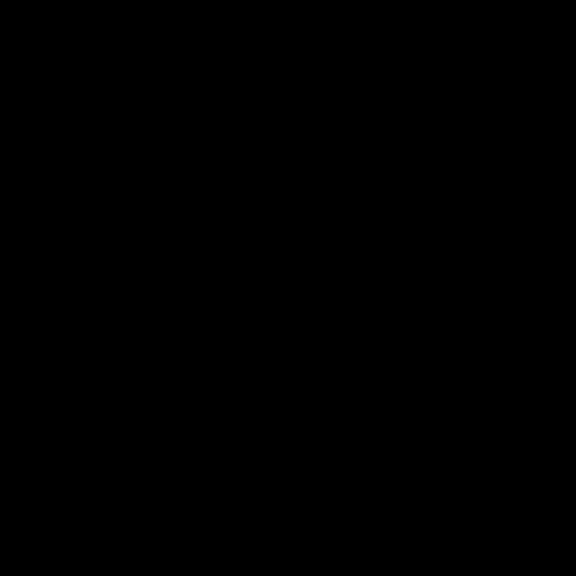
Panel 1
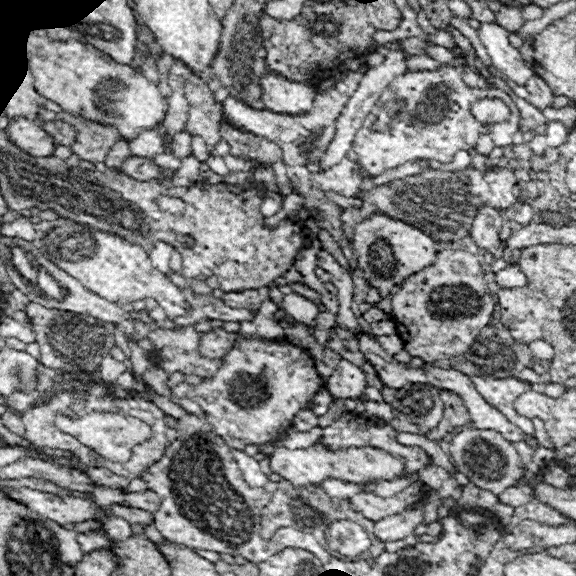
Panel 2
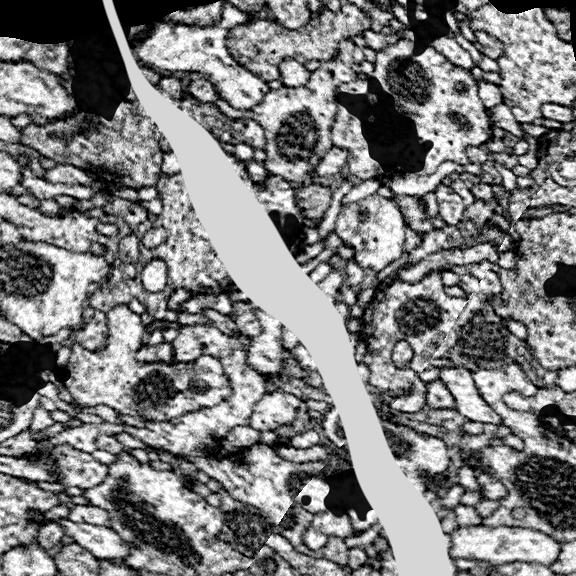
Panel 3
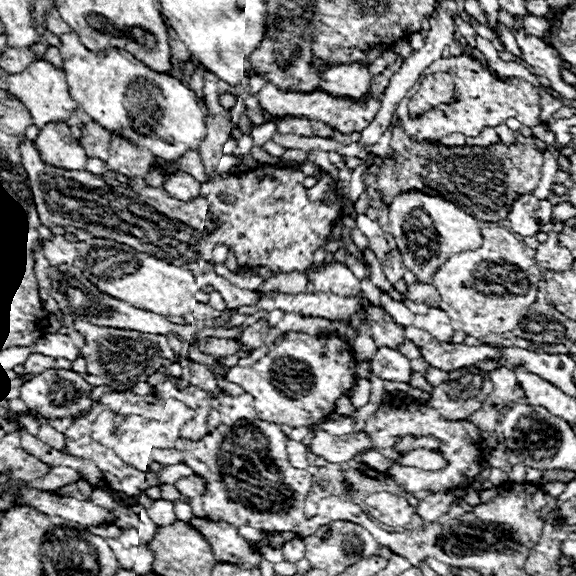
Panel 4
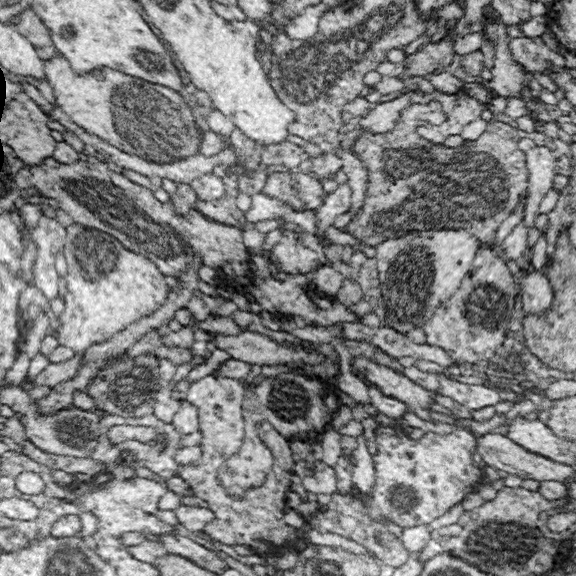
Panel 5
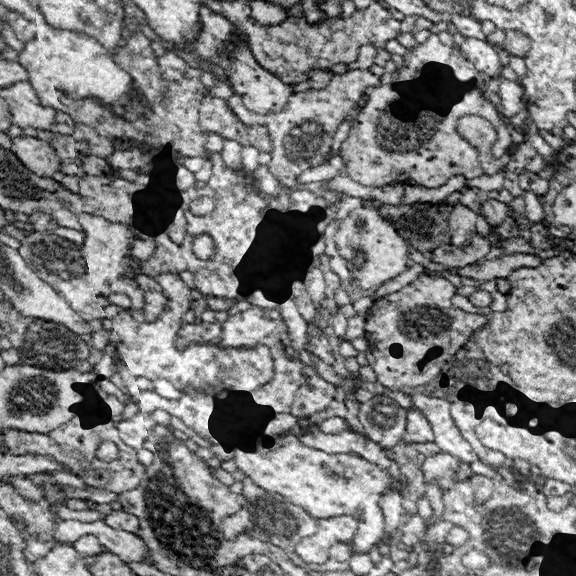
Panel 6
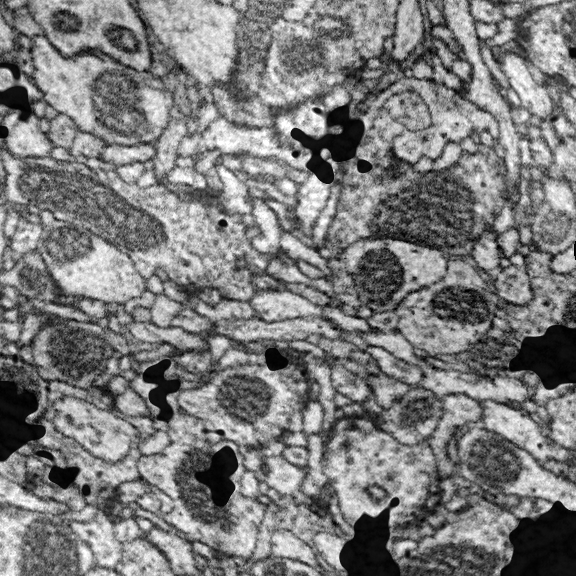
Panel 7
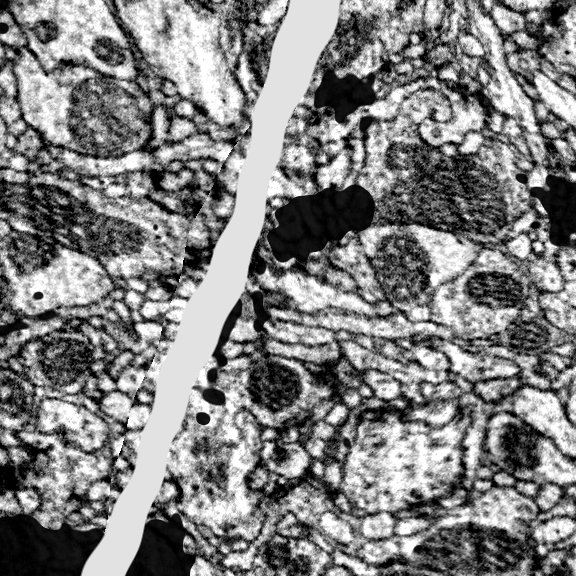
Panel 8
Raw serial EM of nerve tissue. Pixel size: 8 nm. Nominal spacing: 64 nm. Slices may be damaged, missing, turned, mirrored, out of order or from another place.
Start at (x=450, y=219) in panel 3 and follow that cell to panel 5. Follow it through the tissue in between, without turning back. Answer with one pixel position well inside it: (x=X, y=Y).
(x=515, y=246)

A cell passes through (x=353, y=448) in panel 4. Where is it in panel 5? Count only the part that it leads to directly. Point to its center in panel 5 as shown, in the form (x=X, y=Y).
(x=323, y=478)

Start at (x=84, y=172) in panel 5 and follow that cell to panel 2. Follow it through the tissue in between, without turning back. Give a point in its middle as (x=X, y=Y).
(x=222, y=235)

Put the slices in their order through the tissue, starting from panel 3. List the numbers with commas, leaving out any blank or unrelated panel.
3, 6, 2, 4, 7, 8, 5

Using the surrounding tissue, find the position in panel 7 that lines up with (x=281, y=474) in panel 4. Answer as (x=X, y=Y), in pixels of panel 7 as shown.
(x=236, y=498)

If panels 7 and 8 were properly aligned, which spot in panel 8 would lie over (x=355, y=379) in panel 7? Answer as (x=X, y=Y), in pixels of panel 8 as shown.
(x=387, y=375)

